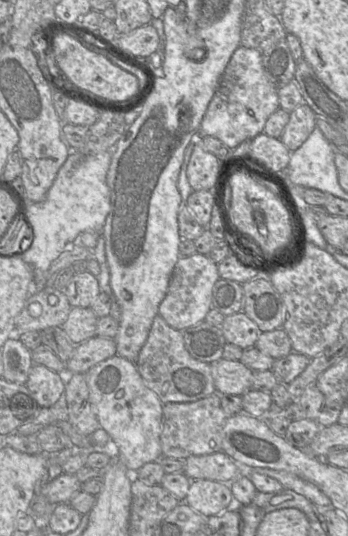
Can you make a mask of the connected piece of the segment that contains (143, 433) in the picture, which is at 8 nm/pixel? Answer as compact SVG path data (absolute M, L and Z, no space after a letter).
M115 355L92 368L86 374L89 400L100 428L91 435L94 447L105 447L111 441L118 451L118 459L130 473L162 457L161 432L163 403L144 383L136 363Z

